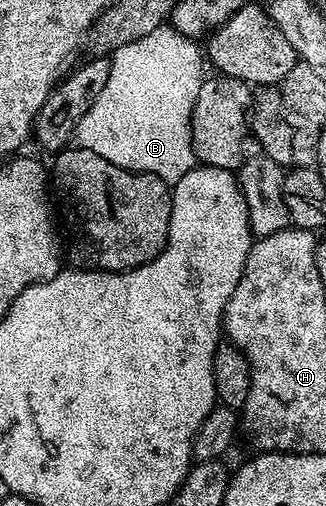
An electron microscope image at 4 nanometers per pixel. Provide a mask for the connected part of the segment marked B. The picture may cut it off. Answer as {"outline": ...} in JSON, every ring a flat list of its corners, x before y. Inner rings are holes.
{"outline":[[161,27,150,31,150,35,142,35,142,39,134,39,134,43,126,43,122,47,118,47,110,57,112,66,110,67,110,79,106,79,106,87,102,87,98,99,94,99,94,103,90,103,90,111,86,111,86,115,82,115,82,119,78,123,74,138,75,144,86,151,94,151,94,155,102,155,102,159,106,159,118,167,129,169,135,173,152,173,158,179,169,183,182,179,182,175,186,175,186,171,195,169,198,162,196,148,192,146,192,108,198,99,198,91,206,80,206,72,204,73,206,57,201,46,199,49,196,45,199,44,193,38,182,35,178,30,171,27]]}

